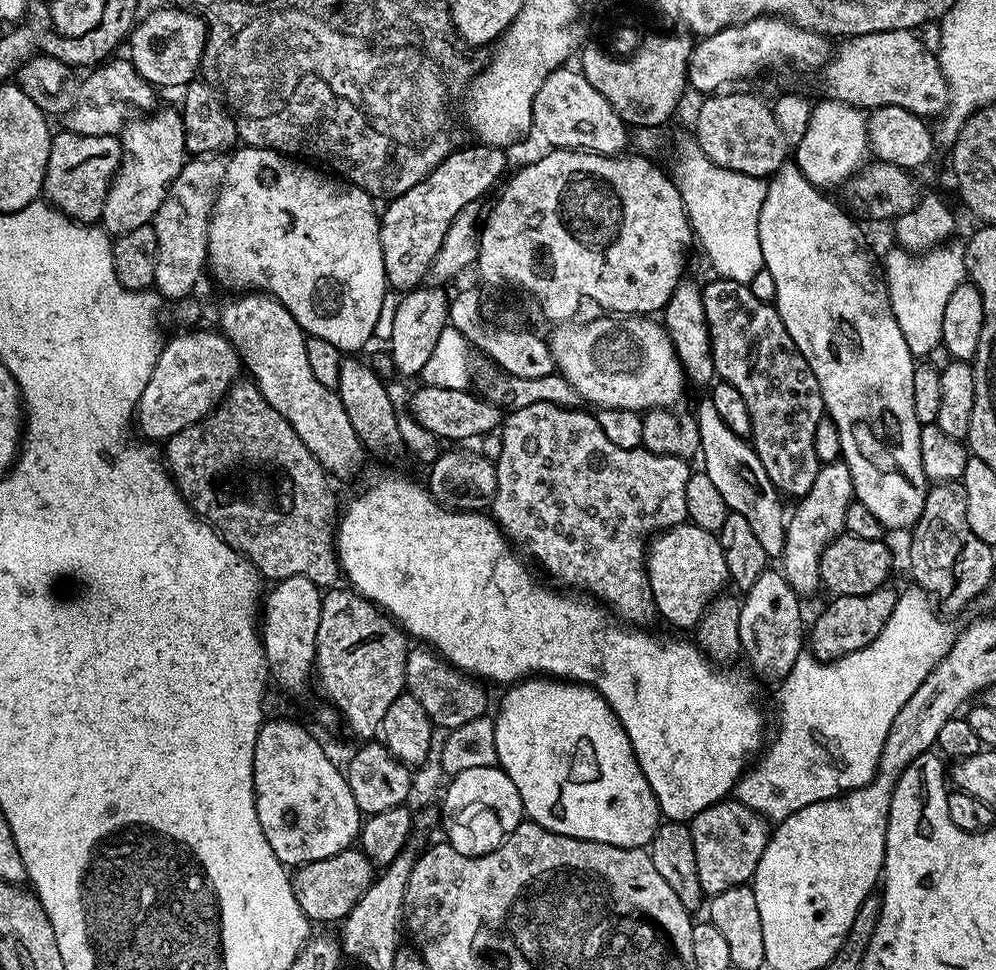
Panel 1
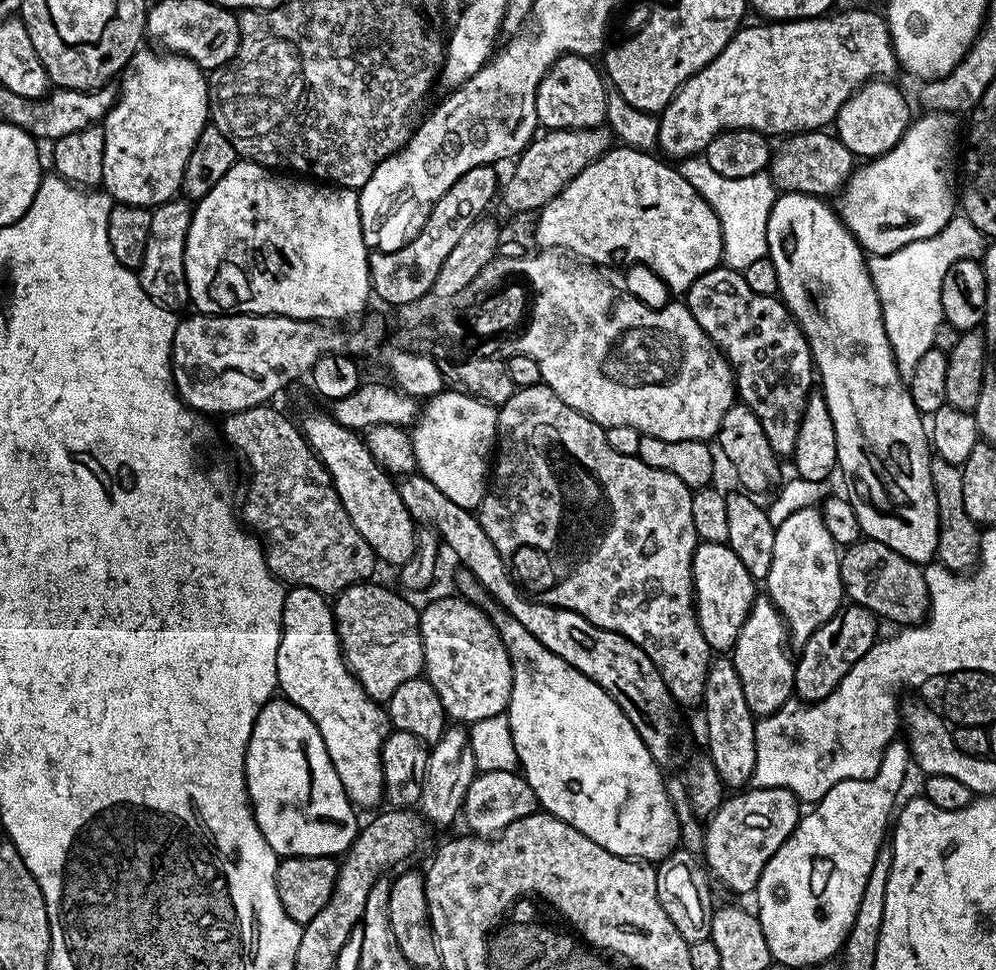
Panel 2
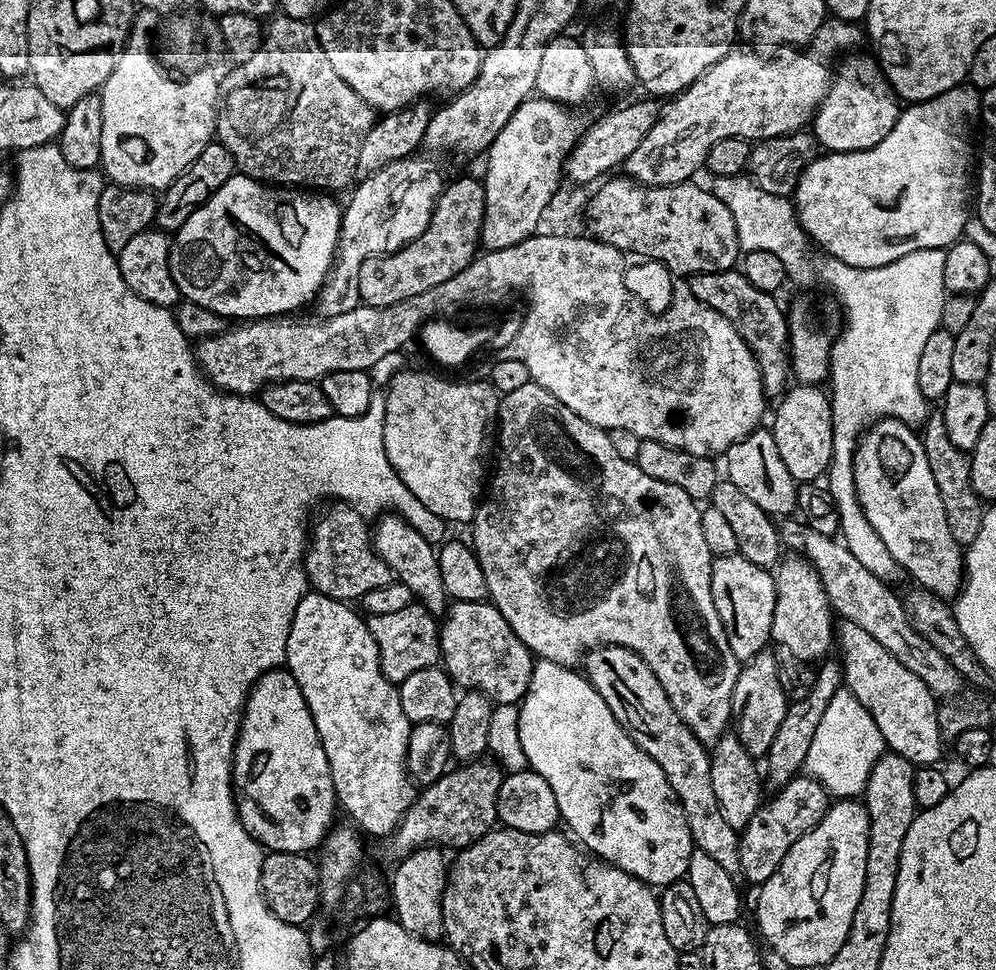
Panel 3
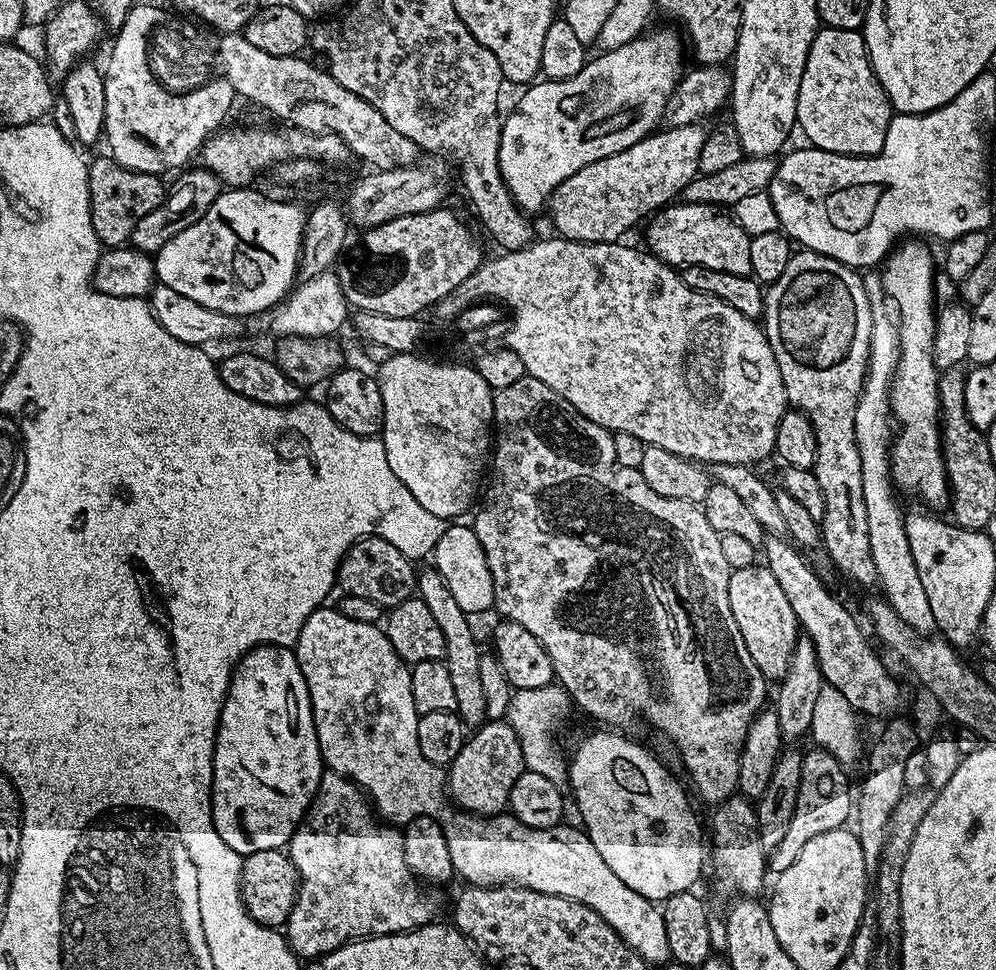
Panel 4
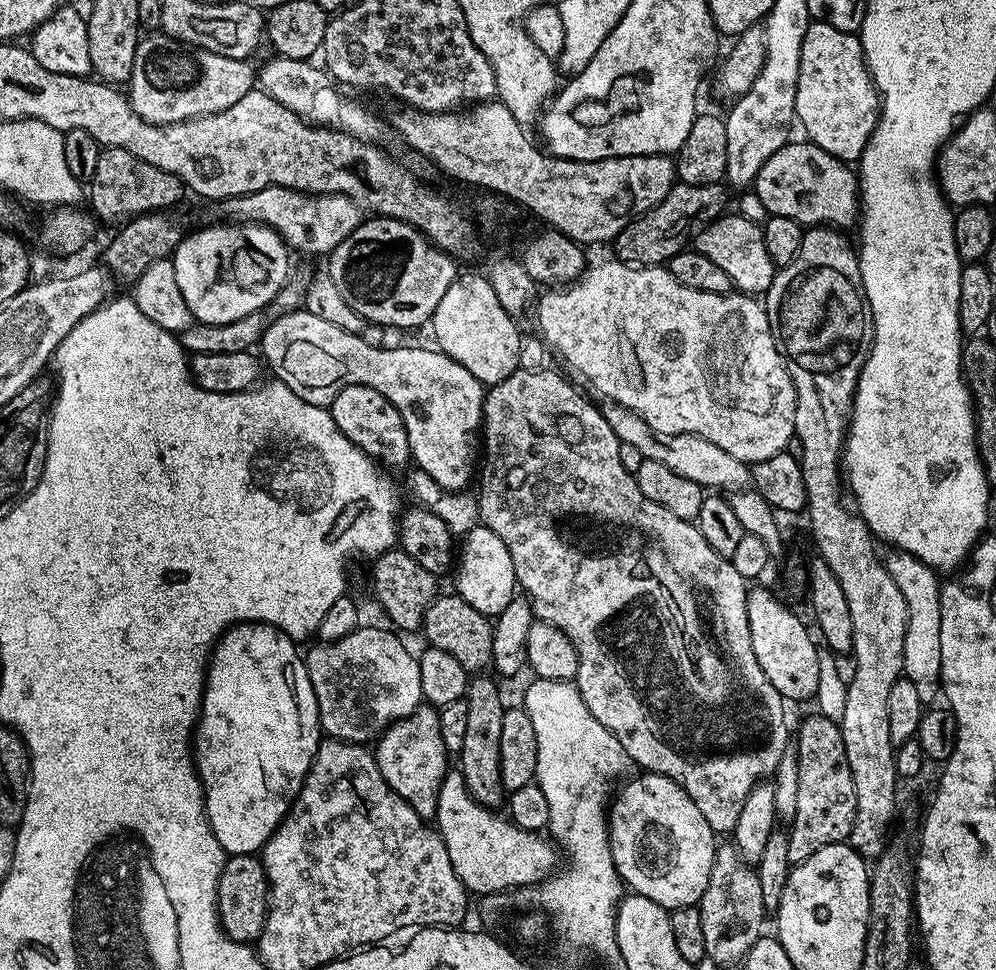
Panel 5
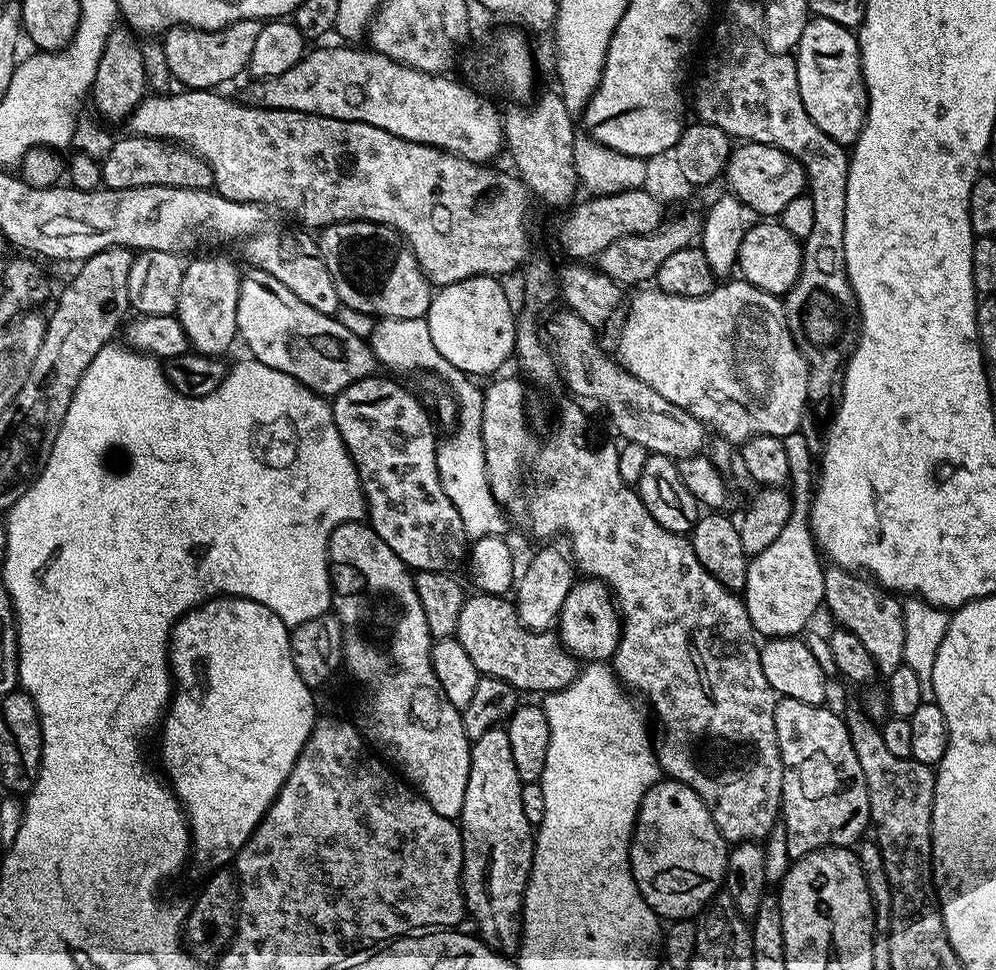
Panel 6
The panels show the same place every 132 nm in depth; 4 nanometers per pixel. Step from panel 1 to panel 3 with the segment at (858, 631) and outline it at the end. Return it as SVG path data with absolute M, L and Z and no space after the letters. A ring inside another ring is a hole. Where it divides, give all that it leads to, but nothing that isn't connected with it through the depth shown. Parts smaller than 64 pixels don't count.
M825 659L816 669L816 677L808 688L805 696L800 696L789 703L786 718L782 718L782 726L778 726L778 734L774 734L774 742L770 742L770 750L766 757L766 784L772 790L779 790L786 786L795 776L804 772L806 754L810 754L810 746L814 743L814 734L818 731L818 722L822 722L822 714L826 714L826 706L830 706L830 698L841 691L844 674L835 659Z

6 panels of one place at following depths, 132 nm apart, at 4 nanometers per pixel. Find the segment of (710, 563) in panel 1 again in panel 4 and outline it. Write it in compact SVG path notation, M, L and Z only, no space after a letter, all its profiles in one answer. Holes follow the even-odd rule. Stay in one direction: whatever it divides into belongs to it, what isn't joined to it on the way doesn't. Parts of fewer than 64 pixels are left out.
M763 563L732 569L730 610L734 613L734 622L738 622L738 630L742 630L742 638L746 641L746 650L750 650L750 658L754 658L754 666L762 670L765 680L781 681L794 654L798 625L786 594Z

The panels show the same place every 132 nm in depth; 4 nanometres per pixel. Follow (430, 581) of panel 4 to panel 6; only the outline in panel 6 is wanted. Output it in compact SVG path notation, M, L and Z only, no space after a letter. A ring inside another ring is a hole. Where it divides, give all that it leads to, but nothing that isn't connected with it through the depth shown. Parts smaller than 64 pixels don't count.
M507 727L488 728L480 738L472 741L470 778L458 827L464 843L462 887L467 915L476 923L479 939L501 954L517 951L524 891L532 873L534 825L526 818L526 810L522 810L523 789L524 784L514 766Z

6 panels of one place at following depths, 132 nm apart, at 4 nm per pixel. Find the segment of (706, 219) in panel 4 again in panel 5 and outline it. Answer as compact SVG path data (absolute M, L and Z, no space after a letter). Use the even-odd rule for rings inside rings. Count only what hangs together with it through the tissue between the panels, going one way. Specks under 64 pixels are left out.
M739 214L719 216L713 224L700 229L694 237L694 248L706 254L706 258L710 258L710 262L716 263L720 269L726 270L733 285L744 294L767 293L778 271L776 263L772 261L768 243L764 241L763 227Z

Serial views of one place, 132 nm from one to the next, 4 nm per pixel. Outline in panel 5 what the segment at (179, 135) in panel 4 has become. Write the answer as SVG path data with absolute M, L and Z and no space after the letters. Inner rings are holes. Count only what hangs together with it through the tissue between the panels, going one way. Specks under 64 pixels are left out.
M211 52L208 55L208 72L204 72L200 88L192 88L192 92L156 92L156 88L148 88L148 84L144 84L144 76L133 72L126 88L126 95L132 101L132 109L151 124L173 124L195 116L214 114L234 106L238 98L253 91L258 80L258 72L255 67L252 69L252 63L251 59L226 58L222 54Z

